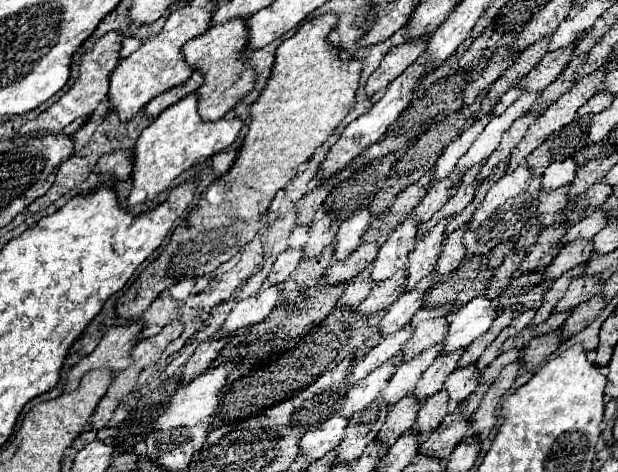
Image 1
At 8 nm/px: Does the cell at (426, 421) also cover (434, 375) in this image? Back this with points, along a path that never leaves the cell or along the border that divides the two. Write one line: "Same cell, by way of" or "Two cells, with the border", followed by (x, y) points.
Two cells, with the border (421, 403), (424, 402), (427, 398), (434, 396), (435, 394), (437, 394), (437, 392), (440, 392), (443, 389)

